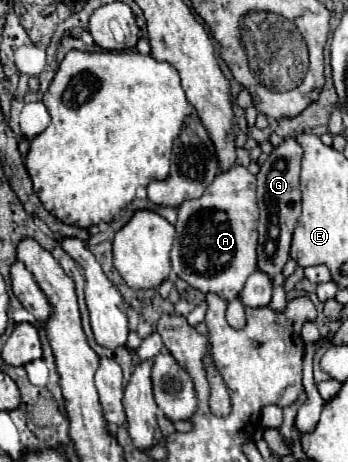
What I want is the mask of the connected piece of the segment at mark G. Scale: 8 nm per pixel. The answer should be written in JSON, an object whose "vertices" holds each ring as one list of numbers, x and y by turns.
{"vertices":[[297,136,285,138,267,160,261,164,257,174,257,202,261,210,259,218,259,244,257,244,257,270,275,278,283,272,283,266,289,260,289,244,291,234,295,230,297,218,301,214,301,190,299,190,299,170,301,170,301,156,303,148,297,142]]}

